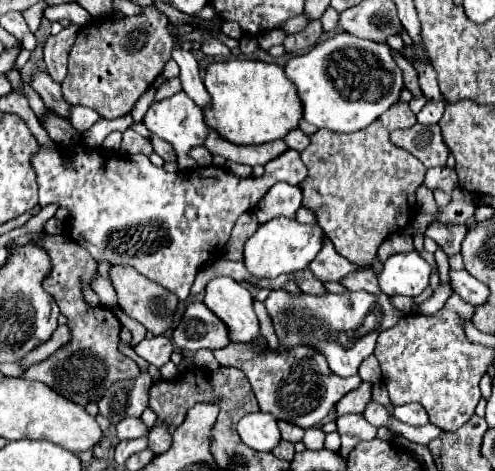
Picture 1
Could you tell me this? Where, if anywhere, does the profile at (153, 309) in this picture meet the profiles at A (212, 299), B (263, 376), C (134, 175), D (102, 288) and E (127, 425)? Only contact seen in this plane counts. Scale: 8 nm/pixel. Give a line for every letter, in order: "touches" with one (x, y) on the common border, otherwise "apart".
A: apart
B: apart
C: touches (149, 279)
D: touches (116, 294)
E: apart

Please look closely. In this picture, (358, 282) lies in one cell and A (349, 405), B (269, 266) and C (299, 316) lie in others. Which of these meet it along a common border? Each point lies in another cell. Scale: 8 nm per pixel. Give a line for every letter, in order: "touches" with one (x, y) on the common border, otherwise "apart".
A: apart
B: apart
C: touches (364, 291)

